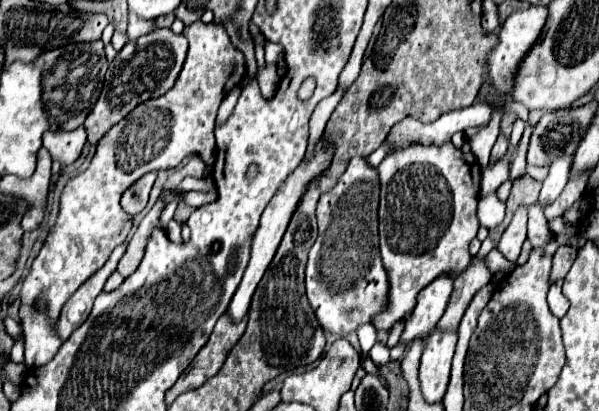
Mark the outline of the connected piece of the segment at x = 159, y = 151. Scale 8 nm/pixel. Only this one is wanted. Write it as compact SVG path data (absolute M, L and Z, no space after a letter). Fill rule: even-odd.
M196 21L190 27L184 29L184 37L190 43L190 51L184 63L184 69L176 81L176 85L162 97L150 99L146 103L140 103L132 115L124 117L118 125L114 125L106 137L98 143L96 155L90 163L90 167L70 179L60 195L60 213L50 229L40 253L36 255L30 273L26 275L20 291L20 323L24 329L24 339L26 339L26 367L40 367L48 363L56 351L62 345L62 339L58 337L54 329L54 321L60 315L64 303L68 297L90 277L94 275L108 255L114 251L116 245L124 243L132 231L134 219L120 207L120 197L122 193L138 181L142 175L150 171L160 171L160 169L172 169L176 167L184 157L196 153L206 167L214 165L216 159L216 143L214 143L214 121L216 121L216 111L222 103L222 99L228 95L230 89L234 89L244 77L246 77L246 63L244 55L230 43L230 37L226 29L218 23L202 23ZM44 301L46 307L40 307L38 303Z

